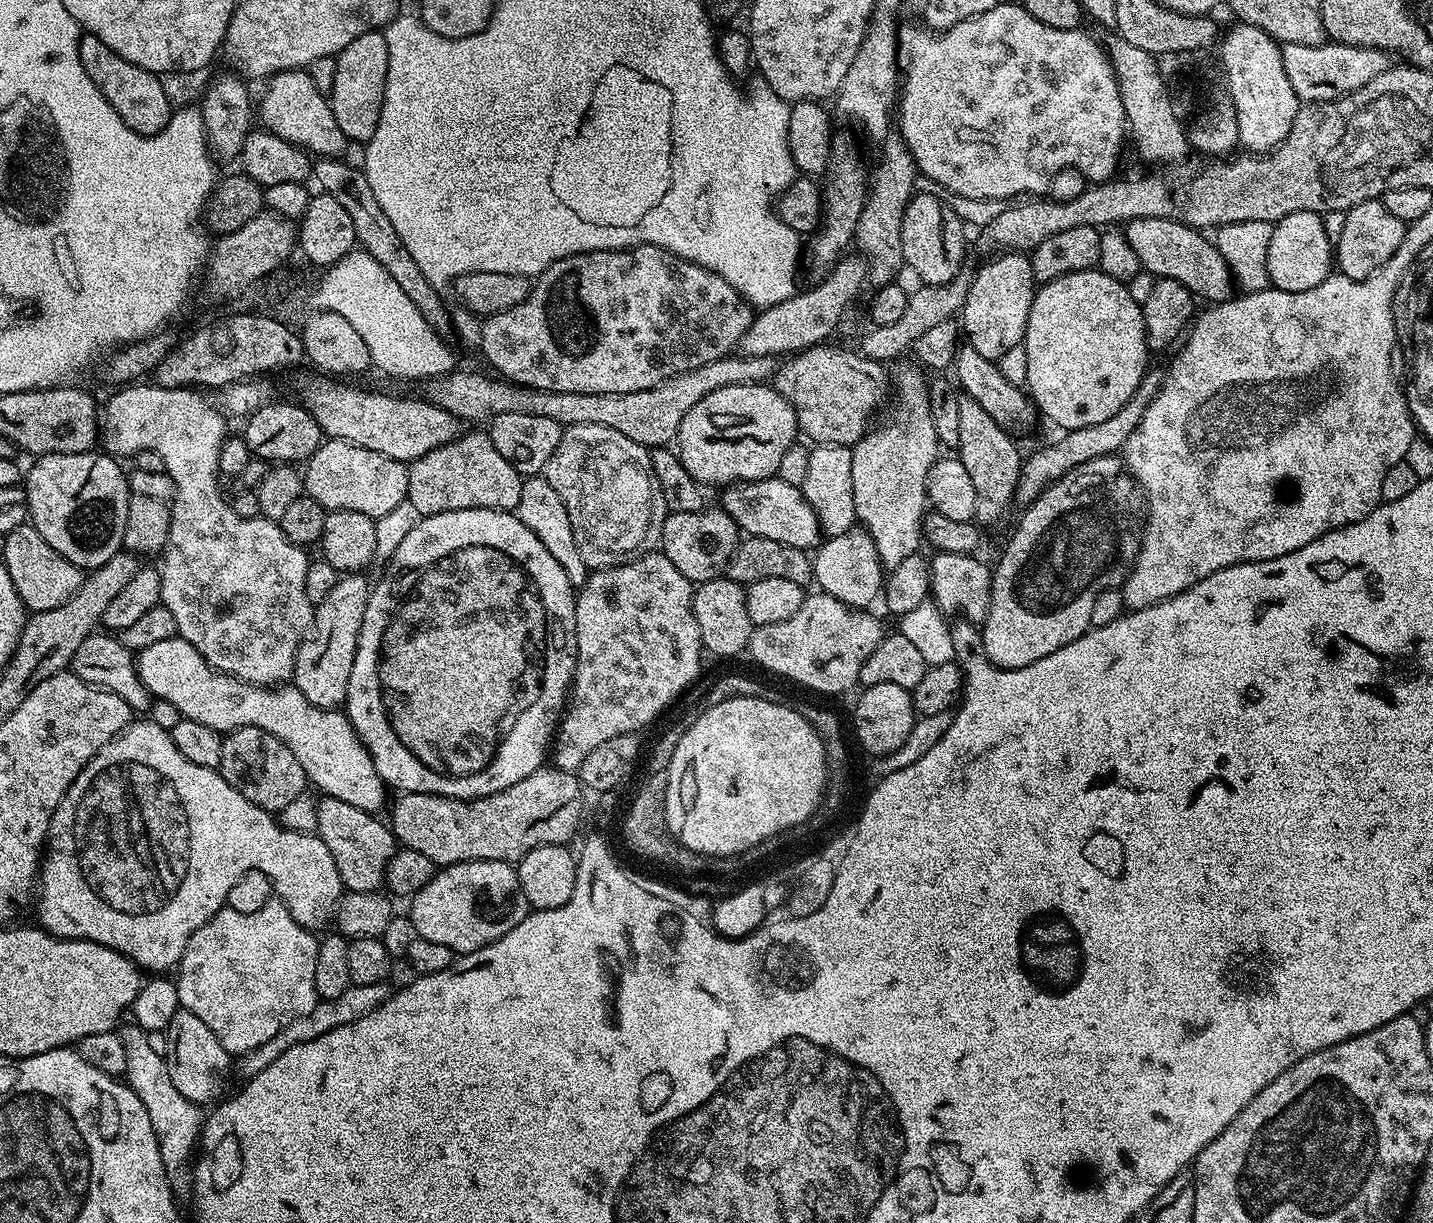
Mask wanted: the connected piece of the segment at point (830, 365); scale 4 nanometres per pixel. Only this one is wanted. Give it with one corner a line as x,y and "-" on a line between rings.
828,342
816,344
814,347
806,349
805,352
789,355
777,367
774,387
778,394
782,394
782,398
786,398
786,402
790,402
796,415
797,429
803,435
805,432
809,436
807,439
813,445
843,444
851,446
857,444
864,437
865,432
869,431
876,407
883,402
887,392
889,395
890,380
888,384
888,372
884,369
887,367
881,361
872,360
856,350
851,352
848,348
831,348
830,345
831,343

